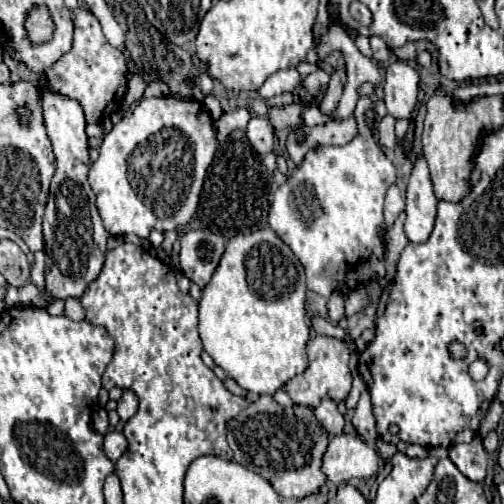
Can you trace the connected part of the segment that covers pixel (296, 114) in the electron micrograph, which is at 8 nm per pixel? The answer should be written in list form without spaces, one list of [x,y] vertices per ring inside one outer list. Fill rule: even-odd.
[[[290,104],[286,108],[270,108],[270,122],[274,128],[298,128],[302,124],[300,104]]]

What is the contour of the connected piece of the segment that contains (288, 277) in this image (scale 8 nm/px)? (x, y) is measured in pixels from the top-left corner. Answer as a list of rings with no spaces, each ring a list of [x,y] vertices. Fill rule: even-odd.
[[[262,228],[252,234],[236,234],[224,246],[220,266],[212,274],[208,286],[202,290],[200,310],[198,310],[198,330],[204,350],[214,358],[214,362],[226,370],[242,388],[252,394],[274,394],[292,376],[302,374],[308,366],[306,342],[306,278],[304,266],[292,254],[292,250],[270,230]]]

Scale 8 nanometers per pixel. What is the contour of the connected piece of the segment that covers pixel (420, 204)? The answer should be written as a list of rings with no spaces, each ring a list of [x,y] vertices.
[[[418,156],[406,190],[406,222],[404,232],[410,242],[426,242],[436,218],[438,198],[432,190],[432,180],[424,156]]]

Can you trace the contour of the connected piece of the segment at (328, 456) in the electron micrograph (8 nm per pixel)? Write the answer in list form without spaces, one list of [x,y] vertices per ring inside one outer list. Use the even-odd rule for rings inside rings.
[[[334,436],[324,452],[322,470],[328,482],[340,484],[350,478],[370,478],[380,468],[380,456],[360,436]]]

